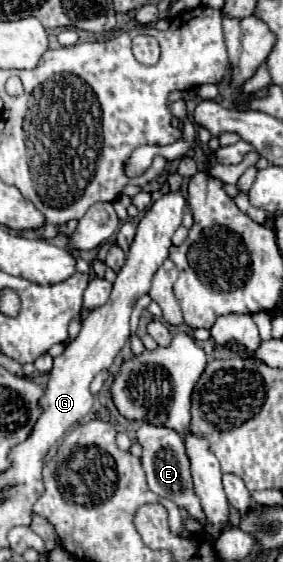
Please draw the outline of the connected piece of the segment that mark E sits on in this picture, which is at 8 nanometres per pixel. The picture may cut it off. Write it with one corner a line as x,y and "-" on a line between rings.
142,423
138,433
136,433
138,443
144,447
142,451
142,463
144,463
144,471
146,471
146,479
148,479
148,487
164,497
174,501
180,509
186,509
190,517
198,519
200,523
206,523
206,515
202,511
200,499
194,493
194,485
192,485
192,475
190,475
190,461
186,457
184,451
184,443
180,439
180,435
168,427
152,427
150,423

